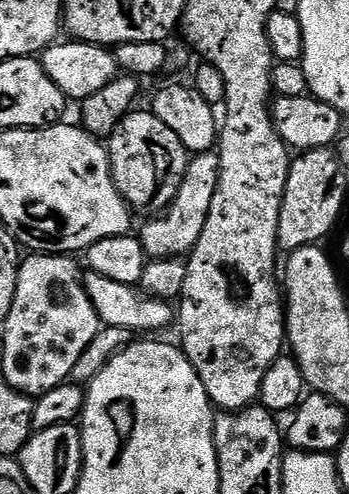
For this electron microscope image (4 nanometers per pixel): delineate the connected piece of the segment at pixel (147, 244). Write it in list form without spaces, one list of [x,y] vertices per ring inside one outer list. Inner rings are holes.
[[[214,151],[192,155],[185,178],[167,211],[148,219],[147,225],[138,229],[137,235],[148,261],[183,258],[195,249],[197,238],[201,238],[201,230],[205,230],[205,218],[209,218],[209,206],[213,206],[213,194],[218,185],[218,155]]]

